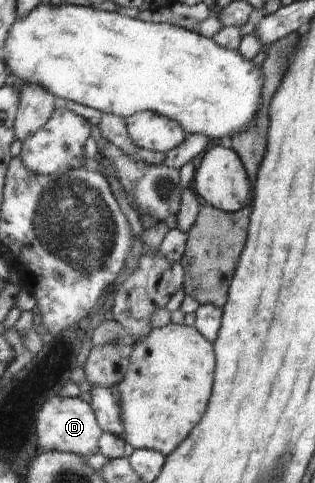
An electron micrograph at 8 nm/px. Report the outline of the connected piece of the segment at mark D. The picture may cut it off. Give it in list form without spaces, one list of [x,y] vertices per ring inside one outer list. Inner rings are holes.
[[[52,396],[36,413],[36,438],[44,450],[69,452],[87,458],[99,452],[103,433],[91,404],[80,397]]]

